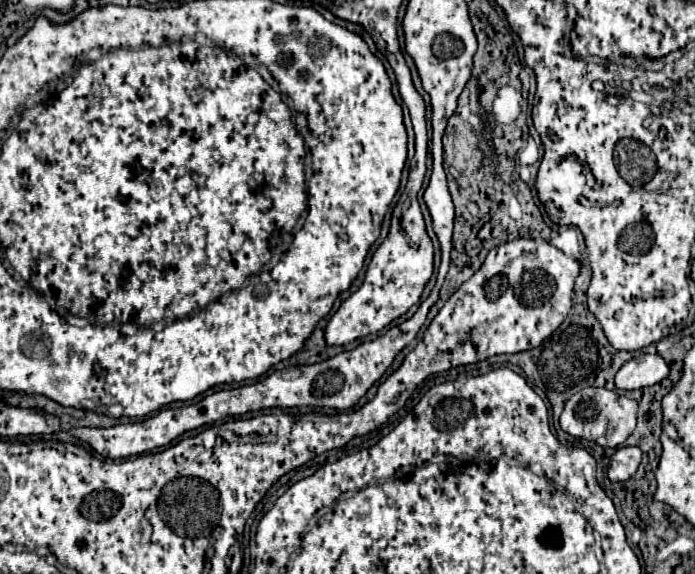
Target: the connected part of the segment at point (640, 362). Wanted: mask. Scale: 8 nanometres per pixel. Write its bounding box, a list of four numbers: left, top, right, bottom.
[616,354,668,390]

